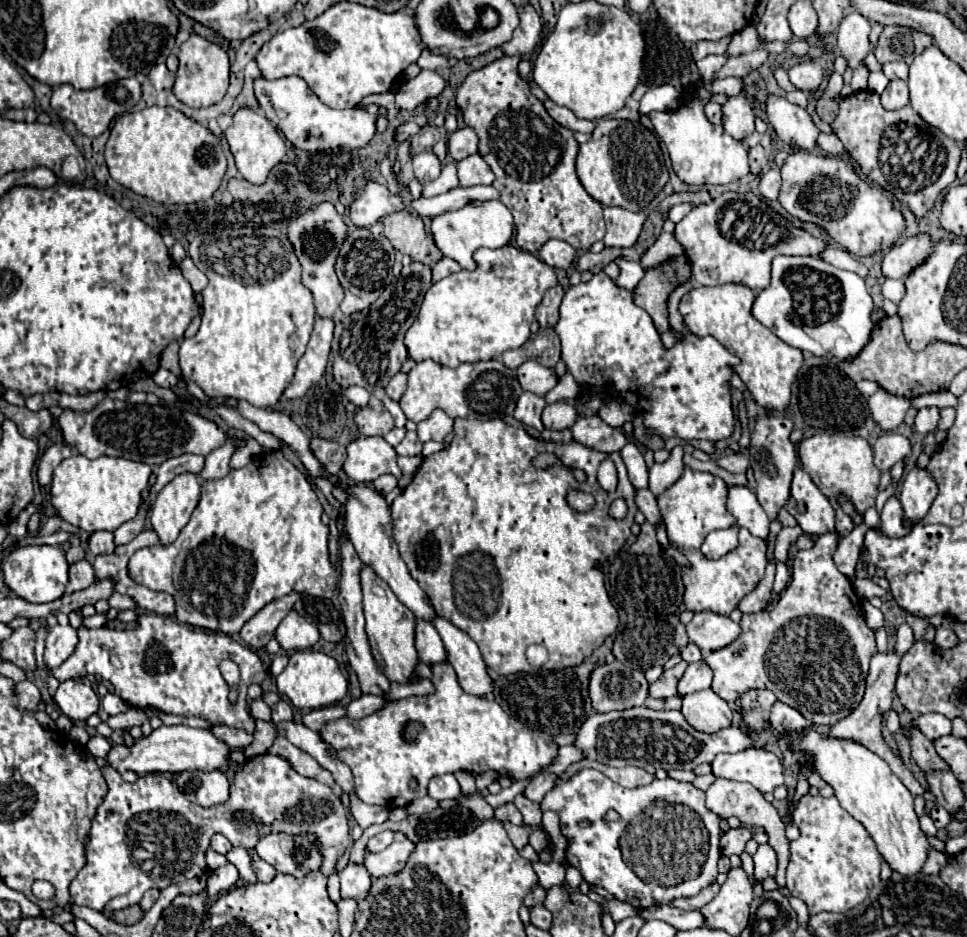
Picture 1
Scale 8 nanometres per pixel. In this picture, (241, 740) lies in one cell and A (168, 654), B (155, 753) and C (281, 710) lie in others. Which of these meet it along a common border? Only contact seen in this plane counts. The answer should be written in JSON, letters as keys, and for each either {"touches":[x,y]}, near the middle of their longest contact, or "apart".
{"A":{"touches":[234,727]},"B":{"touches":[222,740]},"C":"apart"}

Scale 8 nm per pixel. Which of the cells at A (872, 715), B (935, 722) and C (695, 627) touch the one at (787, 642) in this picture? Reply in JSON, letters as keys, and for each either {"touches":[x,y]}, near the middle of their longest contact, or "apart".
{"A":{"touches":[863,694]},"B":"apart","C":{"touches":[728,643]}}

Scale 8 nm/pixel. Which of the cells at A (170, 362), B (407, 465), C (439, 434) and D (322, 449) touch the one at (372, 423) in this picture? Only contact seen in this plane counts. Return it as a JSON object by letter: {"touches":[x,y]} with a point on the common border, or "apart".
{"A":"apart","B":"apart","C":"apart","D":"apart"}

